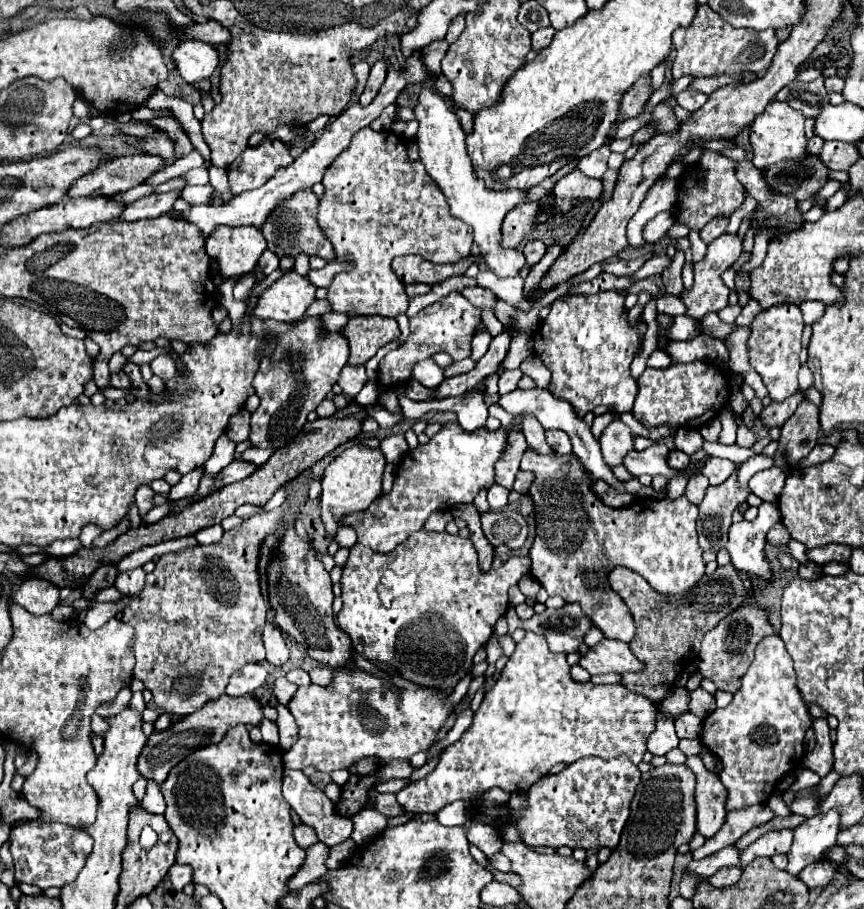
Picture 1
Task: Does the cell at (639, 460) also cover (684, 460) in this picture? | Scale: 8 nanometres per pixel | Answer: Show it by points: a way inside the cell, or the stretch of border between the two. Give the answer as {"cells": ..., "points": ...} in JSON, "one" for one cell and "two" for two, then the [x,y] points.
{"cells":"two","points":[[670,451],[667,455],[667,463],[669,464],[669,467],[671,467],[671,469],[676,469],[680,472]]}

